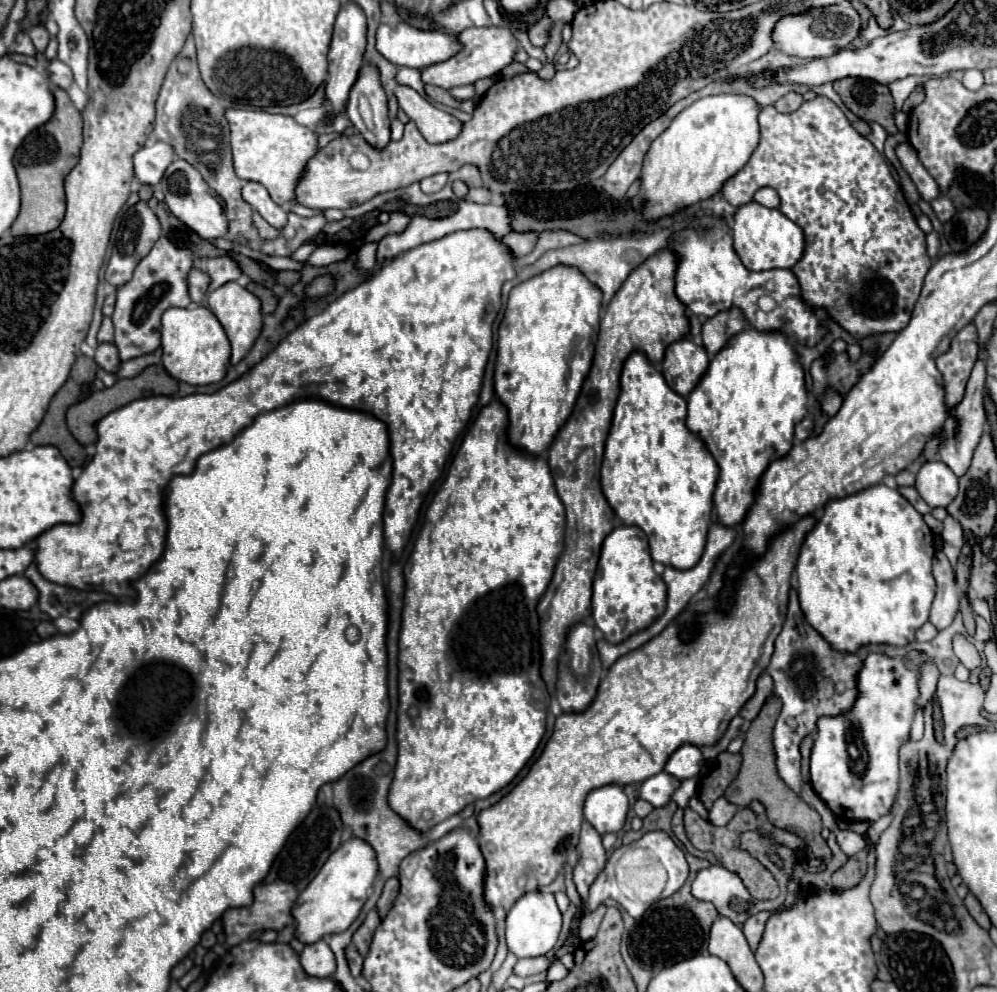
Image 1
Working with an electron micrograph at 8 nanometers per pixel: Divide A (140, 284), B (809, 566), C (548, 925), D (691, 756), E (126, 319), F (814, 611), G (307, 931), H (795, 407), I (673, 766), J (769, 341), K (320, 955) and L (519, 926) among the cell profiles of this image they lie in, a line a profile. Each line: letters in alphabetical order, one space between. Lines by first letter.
A E
B F
C L
D I
G
H J
K

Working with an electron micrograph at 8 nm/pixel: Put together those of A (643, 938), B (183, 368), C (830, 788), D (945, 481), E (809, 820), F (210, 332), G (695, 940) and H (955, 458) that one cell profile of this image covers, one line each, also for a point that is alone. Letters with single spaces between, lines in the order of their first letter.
A G
B F
C
D
E
H

